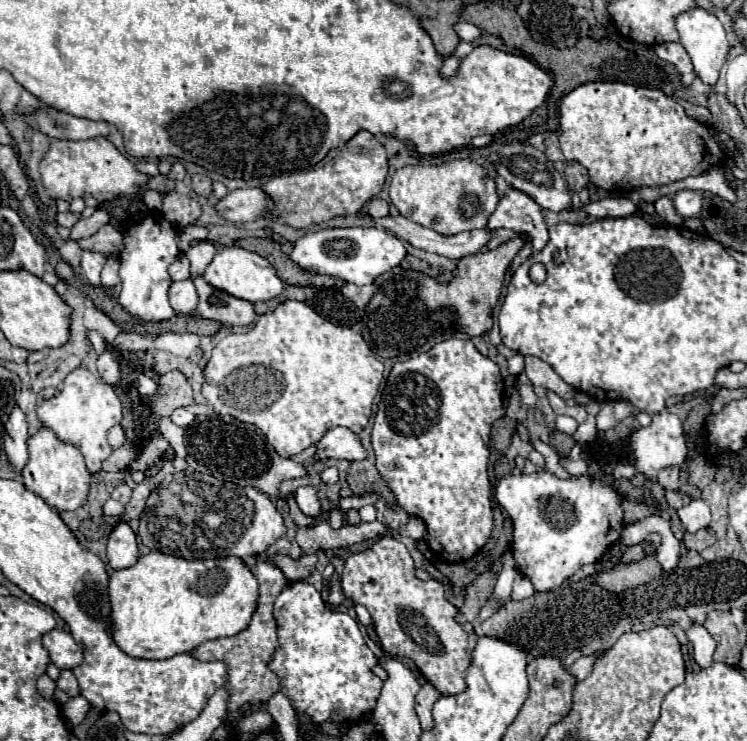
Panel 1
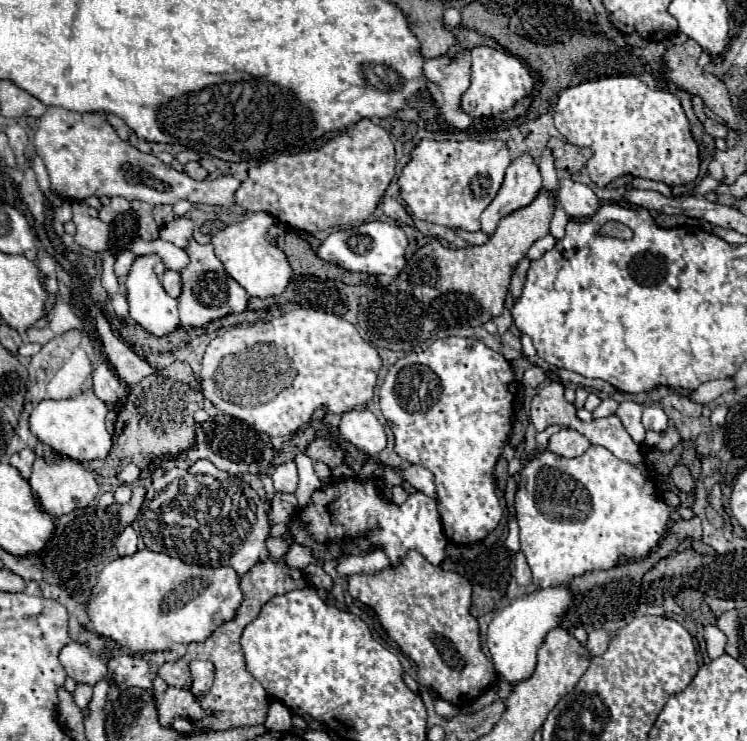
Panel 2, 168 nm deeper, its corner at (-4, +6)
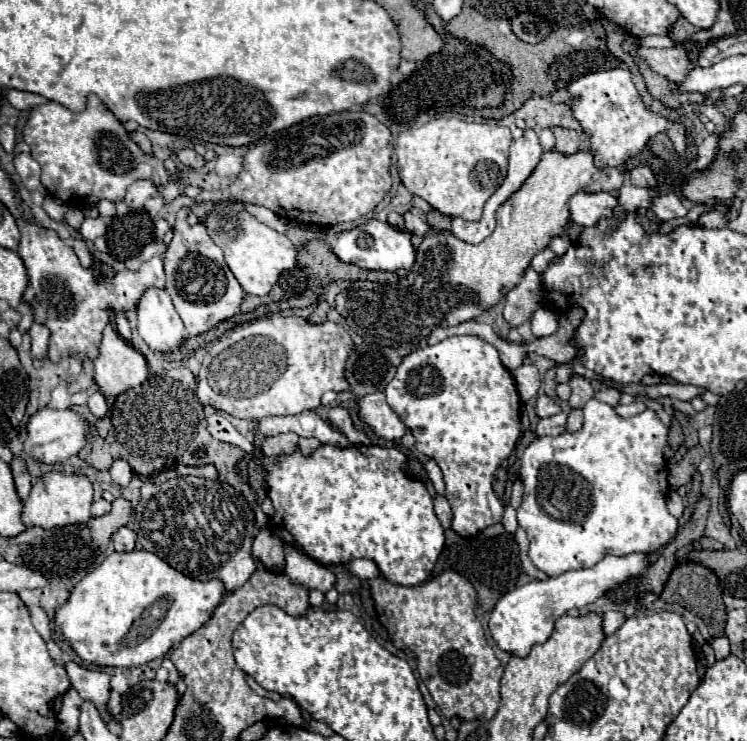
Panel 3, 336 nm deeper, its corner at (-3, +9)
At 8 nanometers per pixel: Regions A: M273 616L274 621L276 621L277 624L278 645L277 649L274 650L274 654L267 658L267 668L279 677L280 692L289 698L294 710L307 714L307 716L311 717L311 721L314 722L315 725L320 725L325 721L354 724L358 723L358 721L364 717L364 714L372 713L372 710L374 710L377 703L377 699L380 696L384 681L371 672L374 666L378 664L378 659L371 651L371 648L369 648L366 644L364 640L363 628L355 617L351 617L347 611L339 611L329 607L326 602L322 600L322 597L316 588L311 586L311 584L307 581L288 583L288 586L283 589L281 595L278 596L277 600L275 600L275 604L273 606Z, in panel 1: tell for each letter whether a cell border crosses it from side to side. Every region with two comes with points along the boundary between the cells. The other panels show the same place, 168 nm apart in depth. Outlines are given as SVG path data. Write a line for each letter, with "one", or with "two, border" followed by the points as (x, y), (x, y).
A: one

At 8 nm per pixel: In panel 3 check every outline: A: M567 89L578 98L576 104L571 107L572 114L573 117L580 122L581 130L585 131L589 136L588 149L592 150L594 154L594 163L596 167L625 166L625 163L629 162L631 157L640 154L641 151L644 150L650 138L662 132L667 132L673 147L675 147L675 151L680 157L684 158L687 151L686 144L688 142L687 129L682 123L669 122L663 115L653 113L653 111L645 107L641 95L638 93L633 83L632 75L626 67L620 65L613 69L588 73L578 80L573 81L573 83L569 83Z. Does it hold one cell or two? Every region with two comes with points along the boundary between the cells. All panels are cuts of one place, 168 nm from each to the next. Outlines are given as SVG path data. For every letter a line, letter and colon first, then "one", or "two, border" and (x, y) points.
A: one

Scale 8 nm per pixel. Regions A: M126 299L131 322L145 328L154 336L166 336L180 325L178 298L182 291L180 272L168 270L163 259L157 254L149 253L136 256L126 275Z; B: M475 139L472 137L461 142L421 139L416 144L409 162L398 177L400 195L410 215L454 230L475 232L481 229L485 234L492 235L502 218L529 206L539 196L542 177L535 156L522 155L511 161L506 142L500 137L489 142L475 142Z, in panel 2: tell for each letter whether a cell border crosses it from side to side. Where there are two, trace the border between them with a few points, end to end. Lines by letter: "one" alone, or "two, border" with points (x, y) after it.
A: two, border (168, 270), (160, 277), (162, 287), (177, 299)
B: two, border (512, 161), (505, 170), (502, 183), (496, 194), (480, 213), (480, 228)

